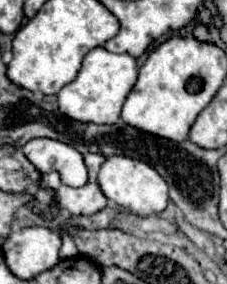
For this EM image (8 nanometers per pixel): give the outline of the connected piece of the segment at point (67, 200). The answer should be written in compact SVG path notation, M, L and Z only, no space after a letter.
M85 153L85 165L89 169L89 183L81 189L73 189L61 183L57 173L43 175L43 187L53 189L59 197L59 209L67 211L69 215L93 215L101 211L107 205L107 197L97 187L97 171L103 163L103 155L97 153Z

